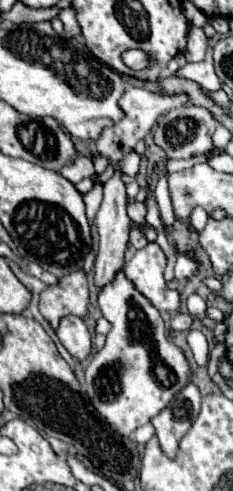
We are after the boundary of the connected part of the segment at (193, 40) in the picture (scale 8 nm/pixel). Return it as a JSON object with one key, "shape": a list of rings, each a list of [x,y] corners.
{"shape":[[[191,28],[187,34],[187,50],[185,50],[185,58],[187,62],[201,62],[205,58],[207,52],[207,36],[203,34],[201,28]]]}

